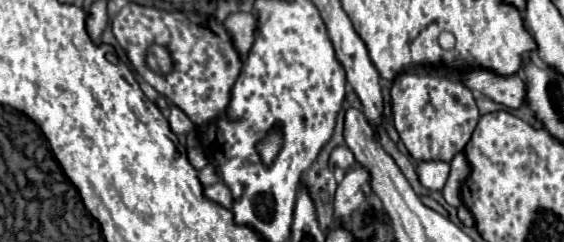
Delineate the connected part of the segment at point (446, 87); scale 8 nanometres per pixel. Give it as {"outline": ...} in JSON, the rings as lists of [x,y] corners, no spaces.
{"outline":[[[423,70],[399,74],[399,78],[391,82],[391,102],[395,110],[393,124],[415,160],[451,162],[457,152],[463,152],[479,120],[479,110],[471,90],[457,78],[447,78],[443,74]]]}

